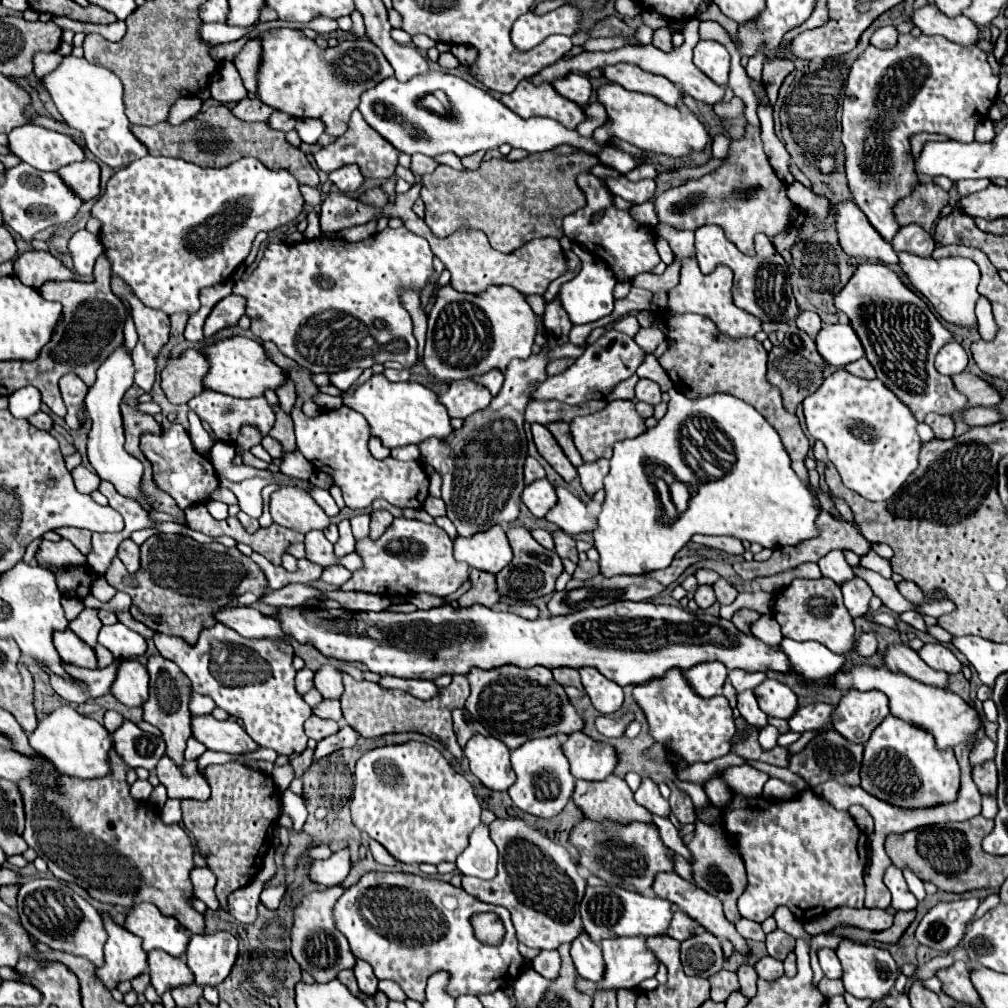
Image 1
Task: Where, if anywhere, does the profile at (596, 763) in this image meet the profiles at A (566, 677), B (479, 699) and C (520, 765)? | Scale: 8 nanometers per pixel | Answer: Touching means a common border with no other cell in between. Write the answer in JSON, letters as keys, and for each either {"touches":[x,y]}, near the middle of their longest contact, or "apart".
{"A":"apart","B":{"touches":[572,733]},"C":{"touches":[567,759]}}

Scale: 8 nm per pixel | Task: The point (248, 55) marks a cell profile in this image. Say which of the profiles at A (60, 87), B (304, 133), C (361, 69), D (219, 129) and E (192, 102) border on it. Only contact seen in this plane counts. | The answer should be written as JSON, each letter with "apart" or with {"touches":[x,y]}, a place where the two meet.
{"A":"apart","B":"apart","C":{"touches":[259,64]},"D":"apart","E":"apart"}

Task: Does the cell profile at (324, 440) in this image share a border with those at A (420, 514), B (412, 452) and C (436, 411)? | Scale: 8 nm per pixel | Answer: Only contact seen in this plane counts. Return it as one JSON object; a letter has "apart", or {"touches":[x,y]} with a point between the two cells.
{"A":{"touches":[412,508]},"B":{"touches":[405,460]},"C":{"touches":[361,415]}}

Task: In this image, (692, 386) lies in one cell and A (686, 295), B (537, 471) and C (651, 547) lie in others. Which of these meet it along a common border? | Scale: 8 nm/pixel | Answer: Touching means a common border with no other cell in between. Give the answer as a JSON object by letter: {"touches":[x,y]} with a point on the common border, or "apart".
{"A":{"touches":[712,322]},"B":"apart","C":{"touches":[759,413]}}

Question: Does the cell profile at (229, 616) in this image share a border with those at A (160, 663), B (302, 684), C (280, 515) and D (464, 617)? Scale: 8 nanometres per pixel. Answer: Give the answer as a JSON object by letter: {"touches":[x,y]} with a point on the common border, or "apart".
{"A":"apart","B":"apart","C":"apart","D":{"touches":[281,625]}}

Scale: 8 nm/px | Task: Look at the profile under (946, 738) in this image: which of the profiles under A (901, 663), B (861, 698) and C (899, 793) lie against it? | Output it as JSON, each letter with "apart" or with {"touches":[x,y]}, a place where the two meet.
{"A":{"touches":[914,679]},"B":{"touches":[871,690]},"C":{"touches":[923,729]}}

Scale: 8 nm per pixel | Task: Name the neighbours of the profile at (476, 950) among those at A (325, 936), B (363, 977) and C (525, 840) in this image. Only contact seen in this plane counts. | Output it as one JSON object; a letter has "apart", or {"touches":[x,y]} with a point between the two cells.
{"A":{"touches":[338,929]},"B":{"touches":[370,966]},"C":{"touches":[495,905]}}

